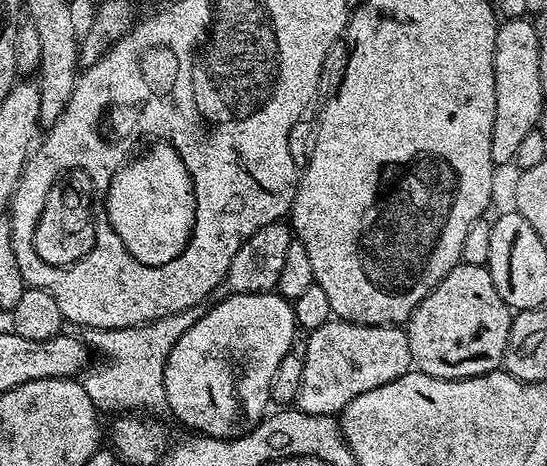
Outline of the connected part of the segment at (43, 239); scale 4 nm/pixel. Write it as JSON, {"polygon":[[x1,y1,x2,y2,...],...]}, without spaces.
{"polygon":[[72,170,48,189,45,205,34,222,31,233,32,250,52,266,73,265,90,253,96,233,93,210,93,183,86,173]]}

